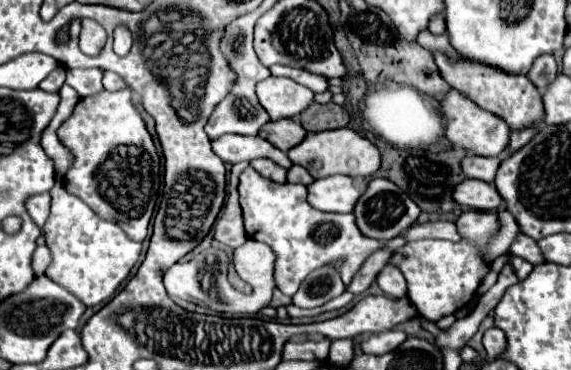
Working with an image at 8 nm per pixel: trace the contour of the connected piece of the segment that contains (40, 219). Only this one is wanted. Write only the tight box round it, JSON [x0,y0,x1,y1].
[26,193,50,227]

